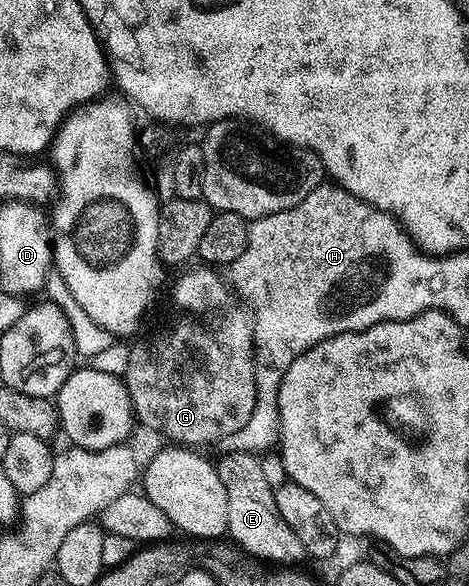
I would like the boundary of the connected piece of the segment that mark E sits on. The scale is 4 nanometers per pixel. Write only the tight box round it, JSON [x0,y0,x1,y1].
[215,452,306,564]

